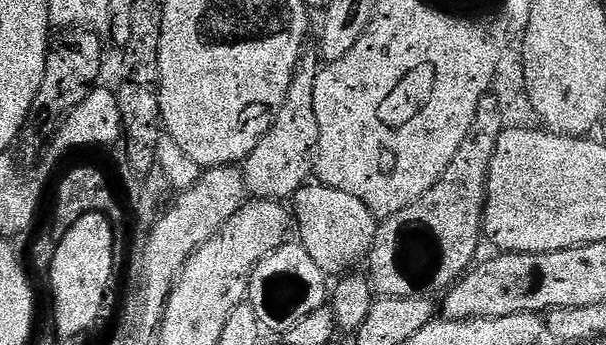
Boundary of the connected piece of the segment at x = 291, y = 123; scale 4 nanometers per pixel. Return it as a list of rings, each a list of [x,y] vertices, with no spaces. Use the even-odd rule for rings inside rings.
[[[303,49],[302,58],[294,69],[294,79],[288,88],[288,96],[284,104],[274,116],[274,123],[270,126],[265,136],[252,148],[252,152],[246,157],[245,162],[241,163],[245,191],[254,200],[290,200],[293,199],[296,191],[301,186],[307,185],[308,179],[312,174],[312,159],[318,149],[318,137],[320,136],[320,124],[316,124],[316,100],[314,99],[314,89],[316,88],[316,76],[320,69],[320,54],[317,49]]]

